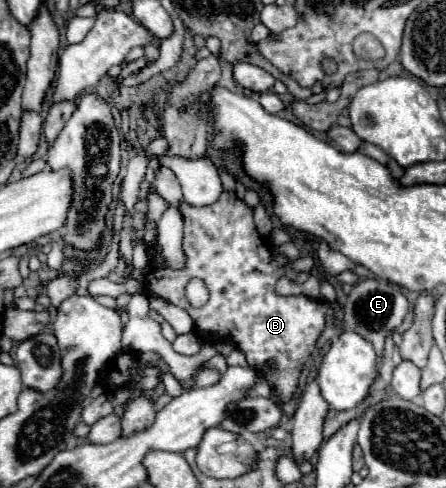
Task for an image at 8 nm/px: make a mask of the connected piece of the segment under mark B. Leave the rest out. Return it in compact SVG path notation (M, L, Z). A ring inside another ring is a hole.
M151 192L149 194L149 220L147 220L147 232L145 232L145 240L151 246L151 272L147 274L147 292L155 294L183 310L189 312L189 316L195 322L195 332L201 338L213 338L213 340L231 340L233 344L237 344L237 348L247 356L247 362L251 366L263 366L267 360L275 360L277 370L267 374L267 380L271 384L271 388L277 390L281 402L291 400L293 392L297 390L297 380L299 380L299 372L301 366L305 364L305 360L309 358L309 354L315 350L315 342L319 338L319 334L325 328L325 310L327 306L321 300L311 300L307 296L279 296L275 294L275 282L281 276L287 276L289 280L297 278L297 272L293 272L291 268L287 268L287 258L277 256L271 250L271 242L267 238L263 238L253 222L253 210L239 200L235 194L223 192L221 198L205 208L195 208L189 204L181 204L181 214L185 220L185 238L183 238L183 250L187 256L187 264L183 270L169 270L165 266L161 266L161 258L159 258L159 248L157 248L157 220L161 218L161 214L167 210L167 202L157 194ZM191 278L199 278L205 282L207 290L209 290L209 302L201 308L193 308L187 298L185 298L185 286Z

